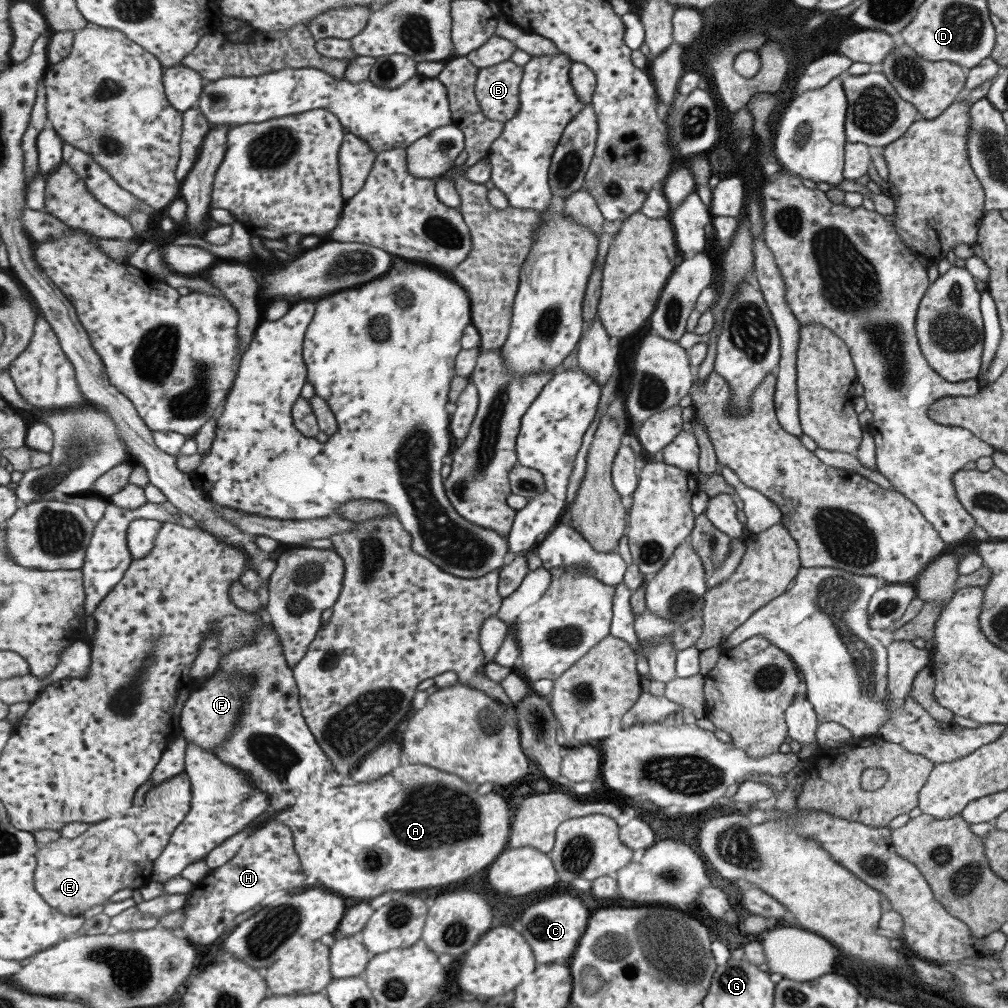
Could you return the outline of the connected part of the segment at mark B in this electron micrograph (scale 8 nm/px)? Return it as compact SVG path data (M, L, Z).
M513 61L480 70L476 95L482 111L491 120L505 125L520 112L524 72L525 66Z

